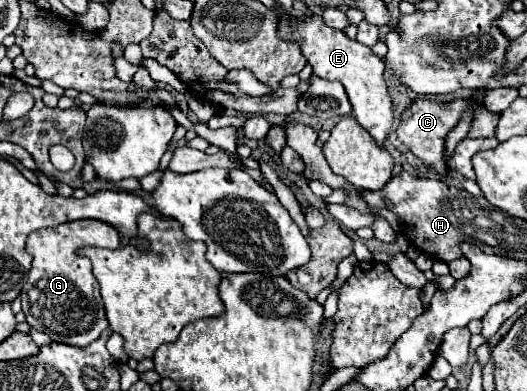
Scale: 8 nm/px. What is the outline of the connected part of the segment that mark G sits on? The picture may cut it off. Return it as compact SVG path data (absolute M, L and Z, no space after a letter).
M74 220L54 228L36 230L26 240L26 250L32 256L32 270L20 294L26 322L34 330L50 334L54 342L70 346L88 346L108 330L100 284L96 284L96 278L92 276L88 258L78 254L84 246L118 248L120 232L102 220Z

